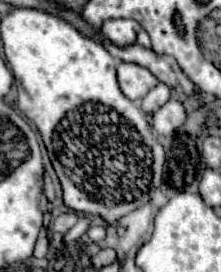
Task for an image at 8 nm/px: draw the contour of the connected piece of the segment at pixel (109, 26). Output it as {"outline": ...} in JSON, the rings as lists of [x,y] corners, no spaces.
{"outline":[[[112,18],[106,20],[100,28],[100,32],[114,42],[116,46],[130,46],[132,42],[136,42],[136,34],[140,30],[140,24],[136,20],[128,20],[128,18]]]}

